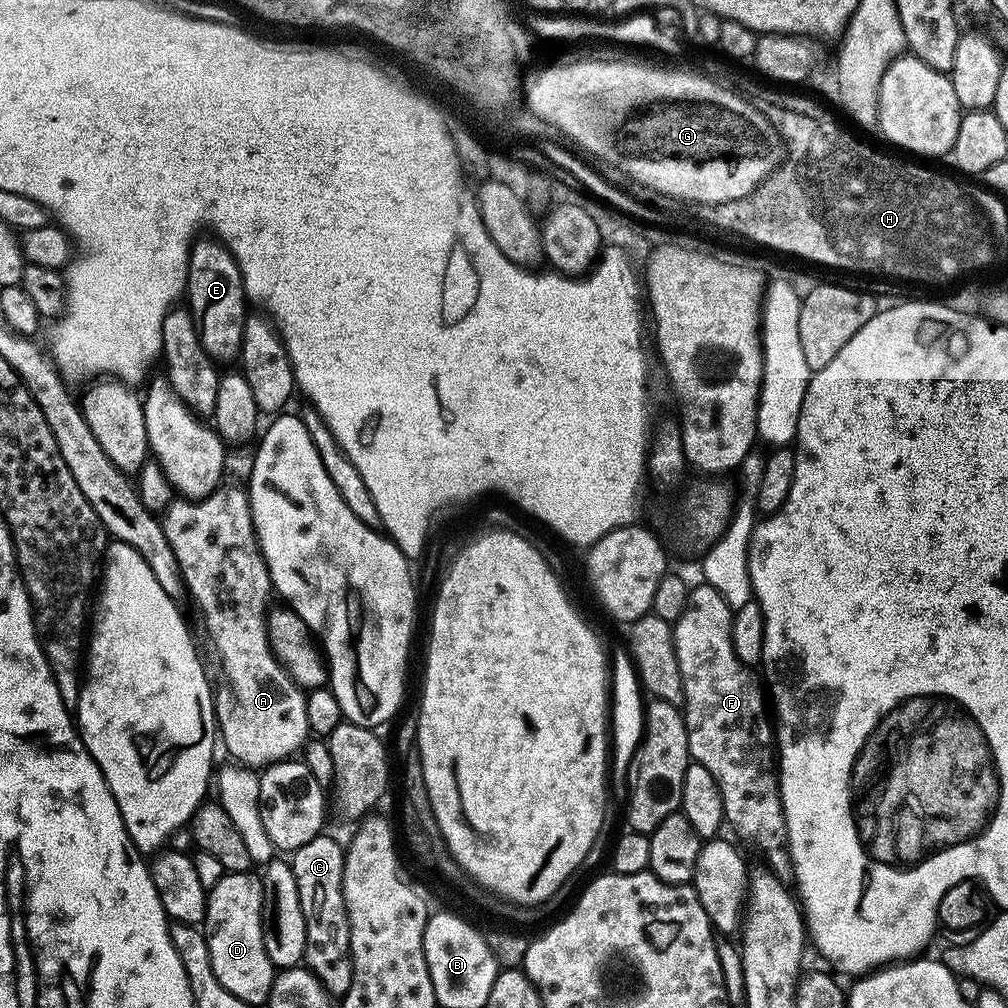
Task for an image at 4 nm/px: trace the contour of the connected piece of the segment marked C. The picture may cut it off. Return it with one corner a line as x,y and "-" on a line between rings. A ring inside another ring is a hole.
321,834
291,853
290,863
294,882
298,886
298,902
302,902
302,914
306,918
308,945
303,963
320,980
320,985
329,997
343,998
352,985
352,958
346,954
348,915
342,894
344,848
327,834

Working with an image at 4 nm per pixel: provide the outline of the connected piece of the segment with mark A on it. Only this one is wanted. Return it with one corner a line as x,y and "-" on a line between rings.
224,486
199,502
173,499
166,509
162,525
180,563
187,589
204,610
210,628
220,640
226,654
224,668
228,678
228,700
232,700
228,708
232,708
232,715
226,717
218,726
223,745
225,742
237,755
237,759
250,766
267,766
295,757
304,738
308,738
310,734
306,722
306,696
300,686
293,683
292,677
277,660
268,642
264,602
268,592
270,596
272,579
268,576
268,563
260,553
260,544
256,540
247,491
243,487

